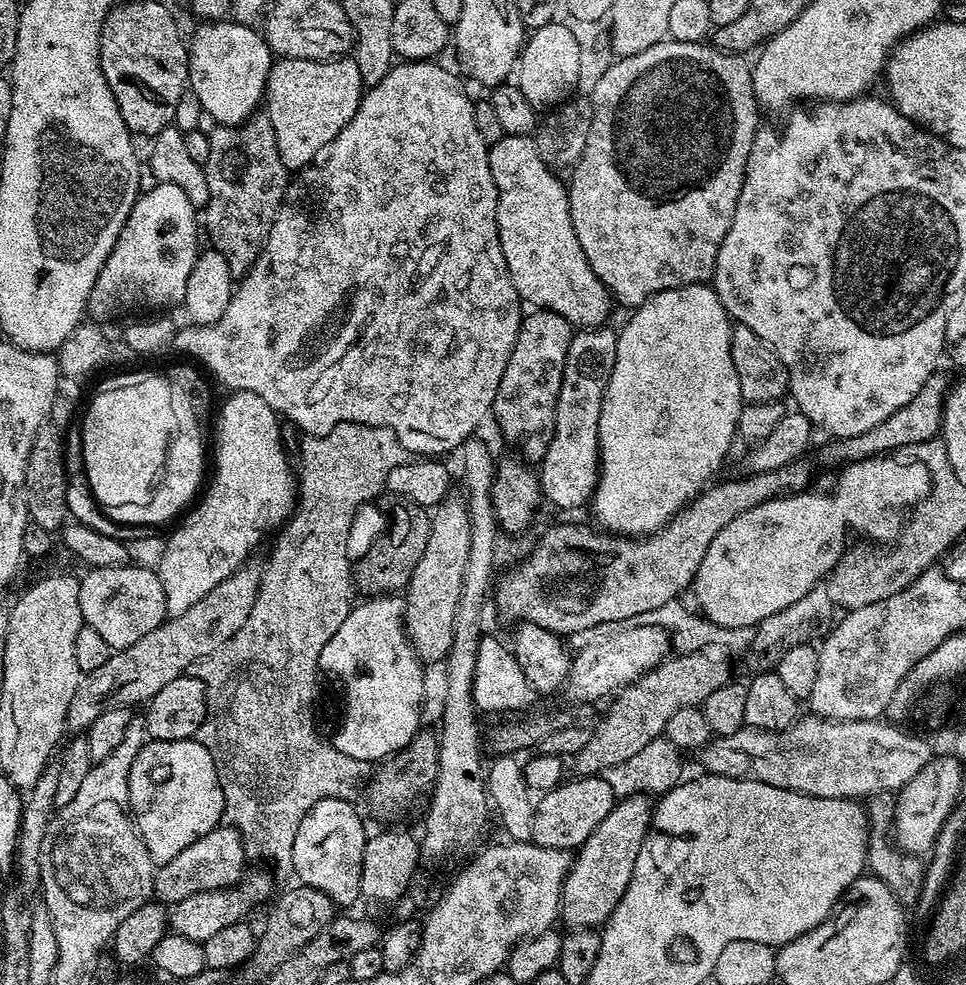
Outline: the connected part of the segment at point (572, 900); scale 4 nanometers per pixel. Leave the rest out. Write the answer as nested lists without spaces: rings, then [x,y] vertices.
[[[647,795],[617,799],[610,814],[598,822],[594,834],[590,834],[573,855],[560,895],[559,919],[565,920],[569,929],[599,929],[610,918],[614,906],[626,892],[626,886],[630,886],[638,850],[642,850],[642,842],[648,837],[653,807],[653,801]]]

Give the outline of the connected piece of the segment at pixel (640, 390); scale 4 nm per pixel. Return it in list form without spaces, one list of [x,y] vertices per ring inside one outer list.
[[[691,284],[672,290],[662,290],[654,294],[635,309],[636,312],[619,329],[616,337],[616,357],[608,385],[604,388],[604,401],[600,407],[598,418],[598,446],[600,447],[600,477],[596,480],[596,492],[590,501],[590,509],[596,515],[595,523],[601,529],[621,536],[639,538],[656,532],[663,524],[667,524],[684,505],[696,499],[705,488],[717,479],[716,471],[724,464],[728,451],[732,448],[732,440],[737,439],[736,427],[738,414],[742,407],[738,370],[734,370],[734,362],[730,358],[730,338],[733,321],[722,306],[716,289],[702,284]]]

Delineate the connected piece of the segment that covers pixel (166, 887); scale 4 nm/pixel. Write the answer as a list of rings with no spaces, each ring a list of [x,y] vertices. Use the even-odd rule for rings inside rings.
[[[218,826],[210,834],[202,834],[182,854],[170,858],[170,862],[159,865],[152,877],[152,895],[159,903],[171,906],[190,898],[190,894],[202,894],[219,888],[230,888],[244,876],[244,848],[246,841],[235,828]]]

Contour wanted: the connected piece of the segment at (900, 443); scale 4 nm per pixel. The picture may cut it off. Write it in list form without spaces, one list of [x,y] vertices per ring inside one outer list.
[[[932,375],[926,386],[922,386],[922,390],[918,390],[918,394],[914,394],[914,398],[910,398],[902,410],[894,410],[894,414],[890,414],[886,422],[878,422],[874,430],[866,430],[866,434],[829,439],[829,444],[820,452],[821,462],[828,468],[839,469],[841,466],[857,464],[860,460],[895,453],[895,448],[908,448],[911,444],[922,446],[927,440],[937,439],[944,422],[944,398],[950,391],[947,378],[940,375]]]

